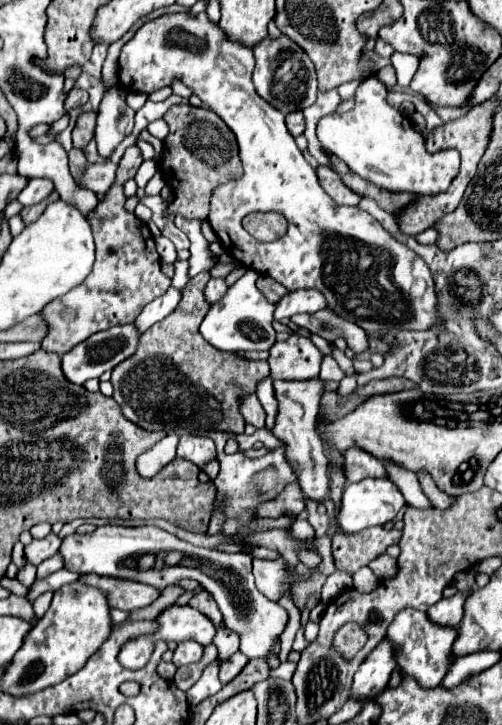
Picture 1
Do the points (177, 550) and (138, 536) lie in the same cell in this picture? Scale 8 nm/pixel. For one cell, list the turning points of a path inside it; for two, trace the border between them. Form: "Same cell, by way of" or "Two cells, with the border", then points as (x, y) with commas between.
Same cell, by way of (158, 545)

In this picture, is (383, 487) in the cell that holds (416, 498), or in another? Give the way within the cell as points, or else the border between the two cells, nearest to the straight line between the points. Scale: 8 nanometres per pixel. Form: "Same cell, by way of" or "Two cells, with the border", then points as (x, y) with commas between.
Two cells, with the border (386, 476), (389, 476), (398, 484), (399, 491), (402, 491), (407, 505)

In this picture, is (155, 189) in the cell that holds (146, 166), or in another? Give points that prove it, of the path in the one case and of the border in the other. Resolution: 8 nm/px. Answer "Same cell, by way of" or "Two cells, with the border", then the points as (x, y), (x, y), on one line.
Two cells, with the border (144, 189), (149, 180), (158, 172), (158, 170)

